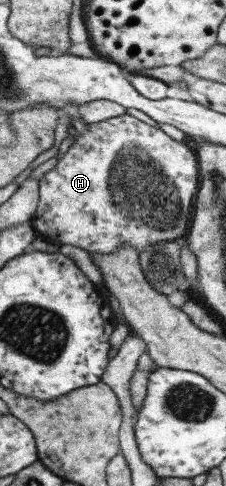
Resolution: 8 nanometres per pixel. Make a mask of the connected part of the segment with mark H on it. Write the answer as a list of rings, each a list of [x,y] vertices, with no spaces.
[[[124,114],[119,117],[111,117],[106,121],[87,125],[87,130],[83,131],[83,134],[73,141],[64,156],[40,178],[38,181],[38,204],[34,215],[29,219],[30,225],[35,231],[35,236],[39,236],[45,241],[80,247],[87,253],[108,254],[114,252],[119,244],[125,243],[135,248],[139,253],[149,244],[174,241],[175,238],[187,233],[190,218],[193,216],[192,206],[198,189],[198,180],[196,155],[187,148],[183,141],[173,140],[158,127],[146,125],[143,121],[139,121],[139,119],[131,117],[131,115]]]

